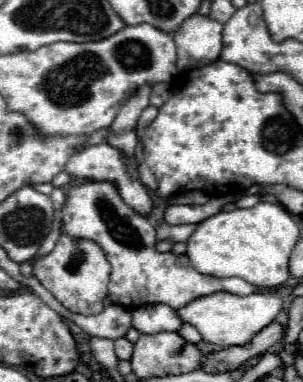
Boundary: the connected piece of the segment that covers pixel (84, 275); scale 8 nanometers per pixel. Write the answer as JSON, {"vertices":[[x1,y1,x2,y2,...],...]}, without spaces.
{"vertices":[[61,235,57,239,57,245,49,255,33,261,33,273,41,281,41,285,51,291,63,307,79,315,97,315,103,311,103,299,107,297,109,285,109,271,109,261,97,243,85,239,71,239,67,235]]}

